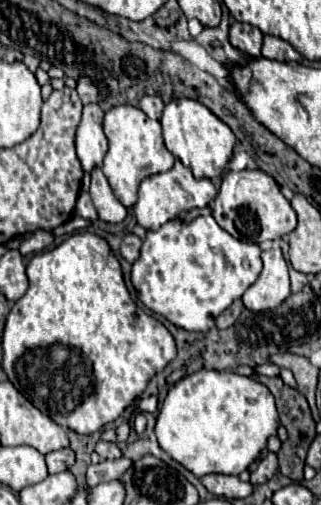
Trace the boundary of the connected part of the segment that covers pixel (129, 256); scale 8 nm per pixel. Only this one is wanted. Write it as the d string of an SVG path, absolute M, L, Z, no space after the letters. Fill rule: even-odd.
M126 234L122 240L122 246L120 246L120 254L124 260L128 260L132 264L138 258L140 248L142 248L142 240L136 234Z

